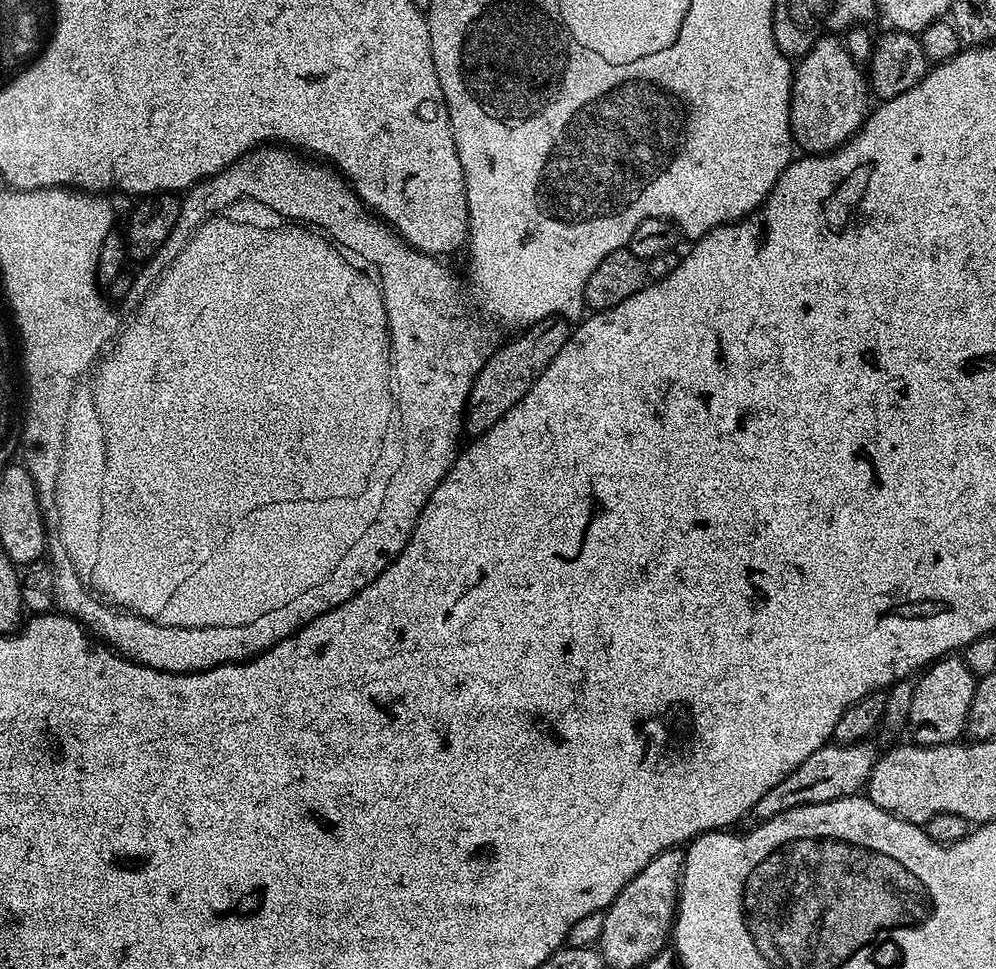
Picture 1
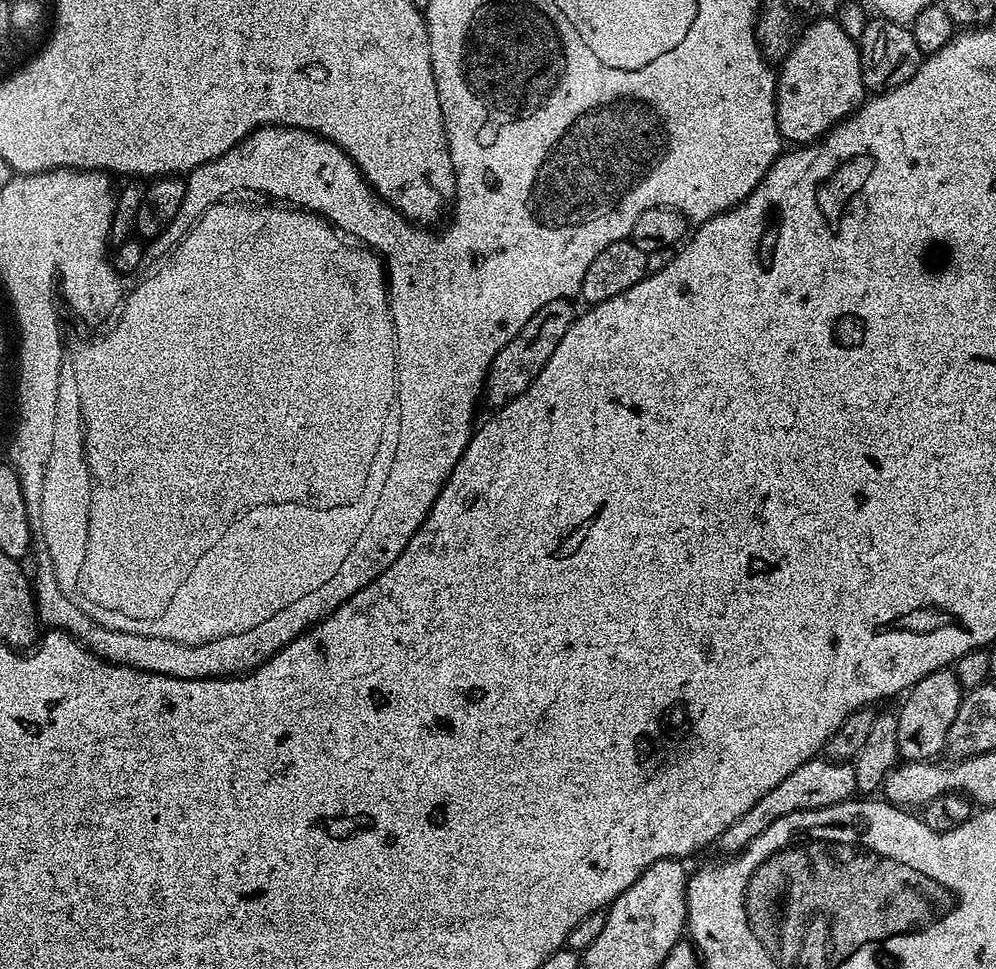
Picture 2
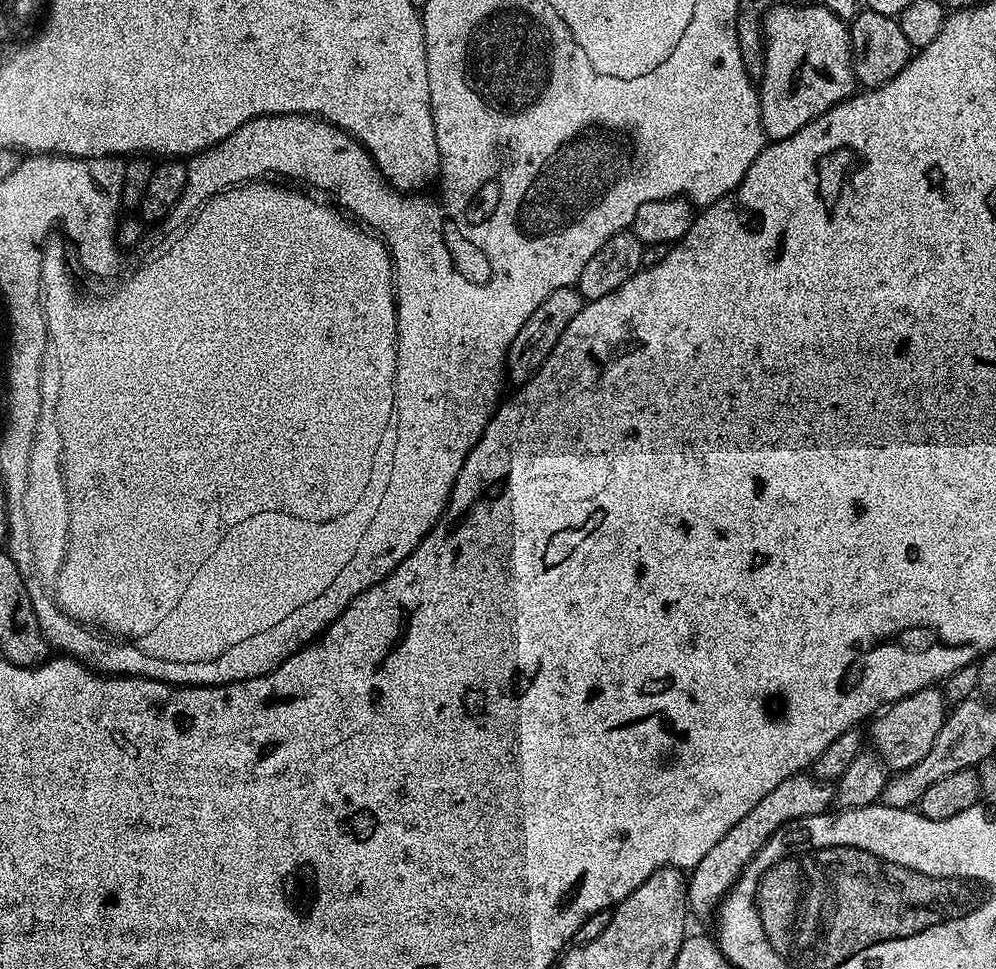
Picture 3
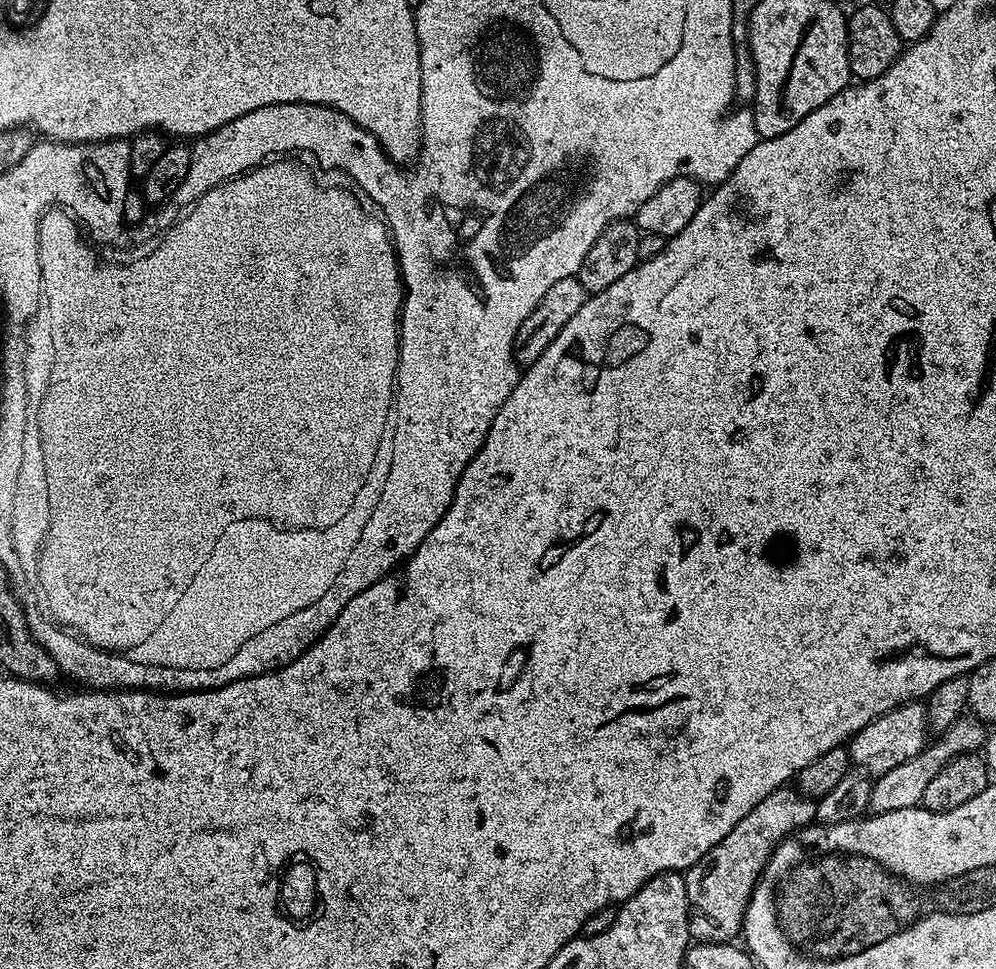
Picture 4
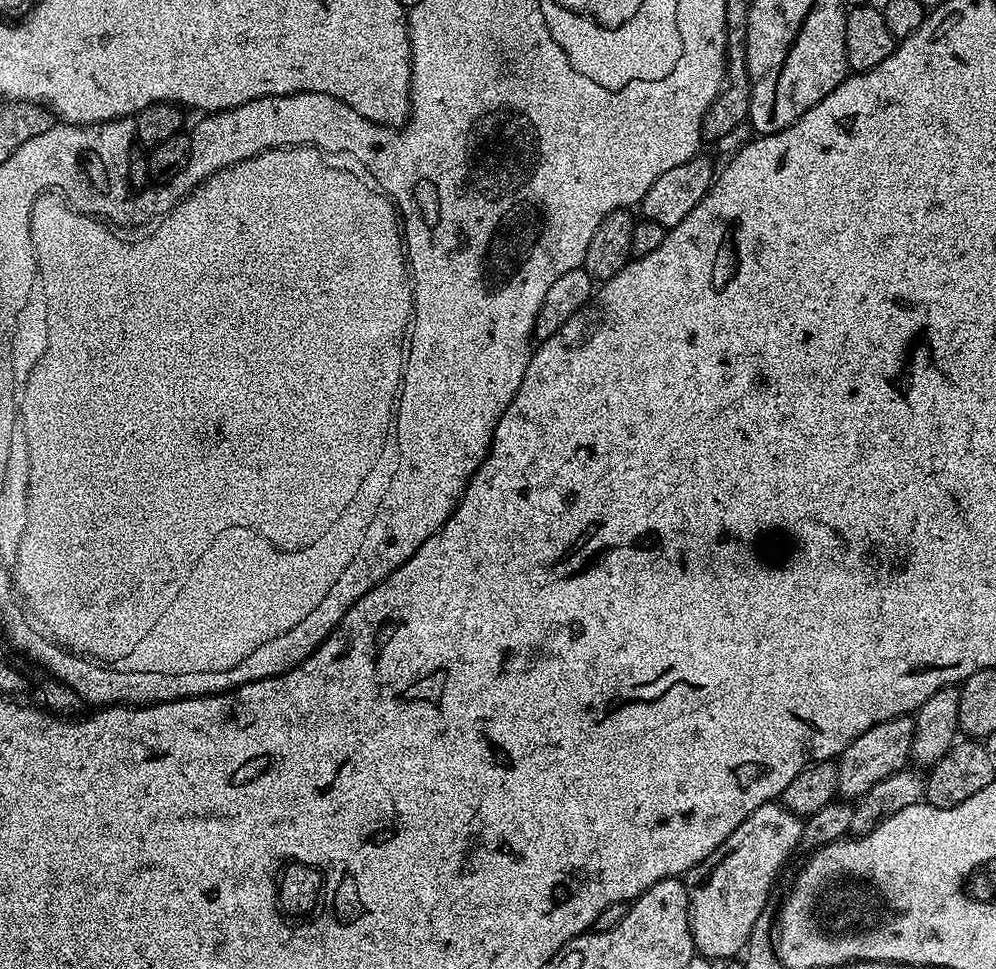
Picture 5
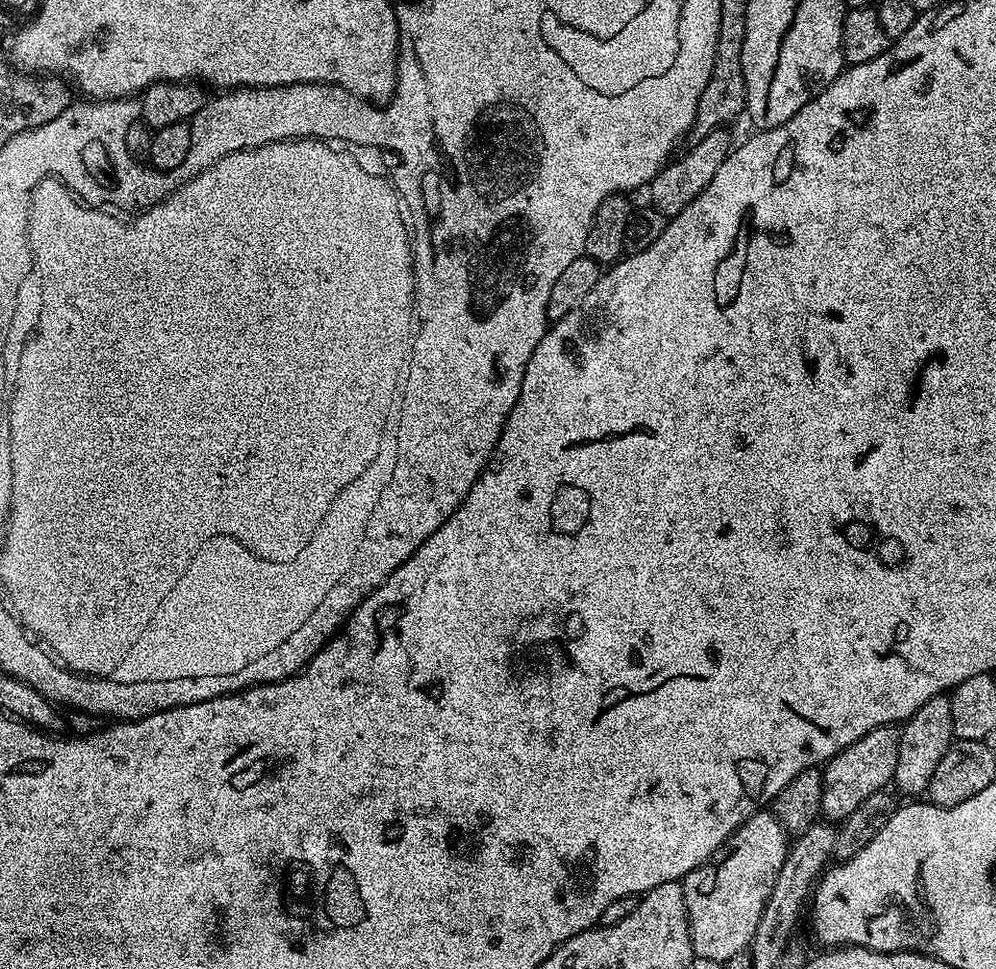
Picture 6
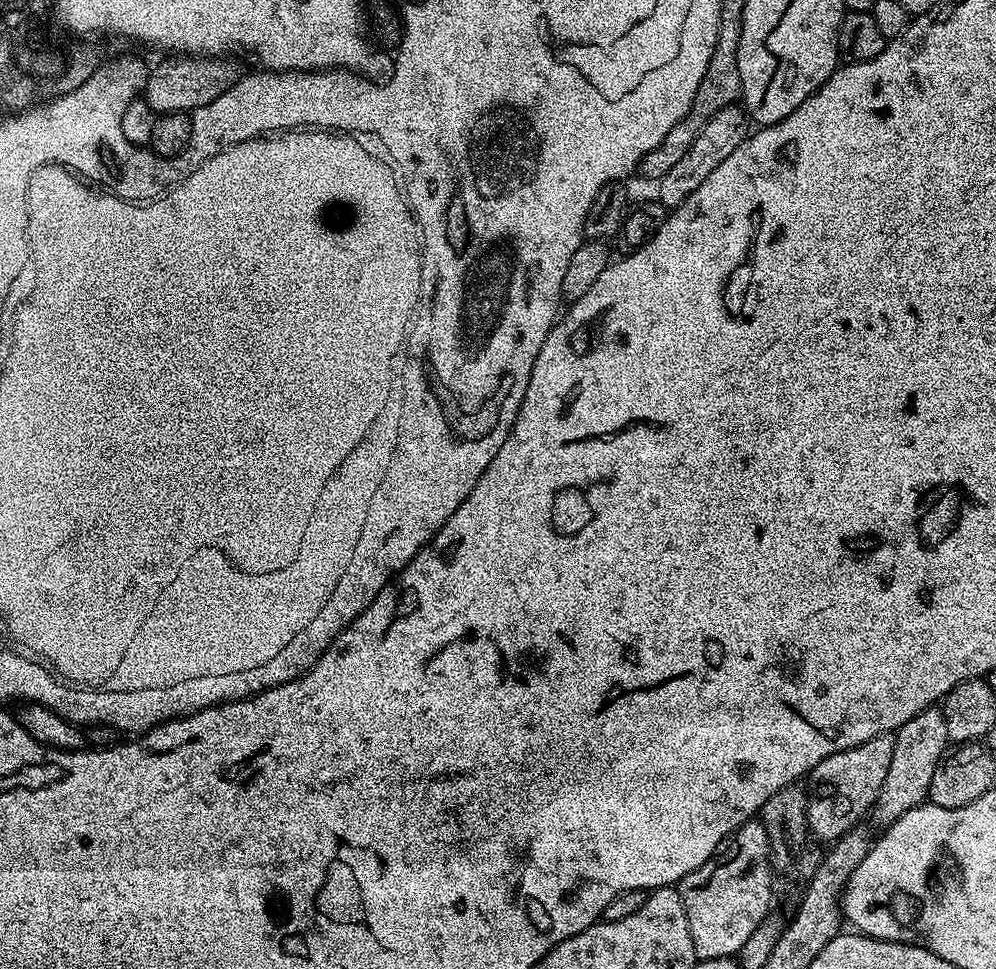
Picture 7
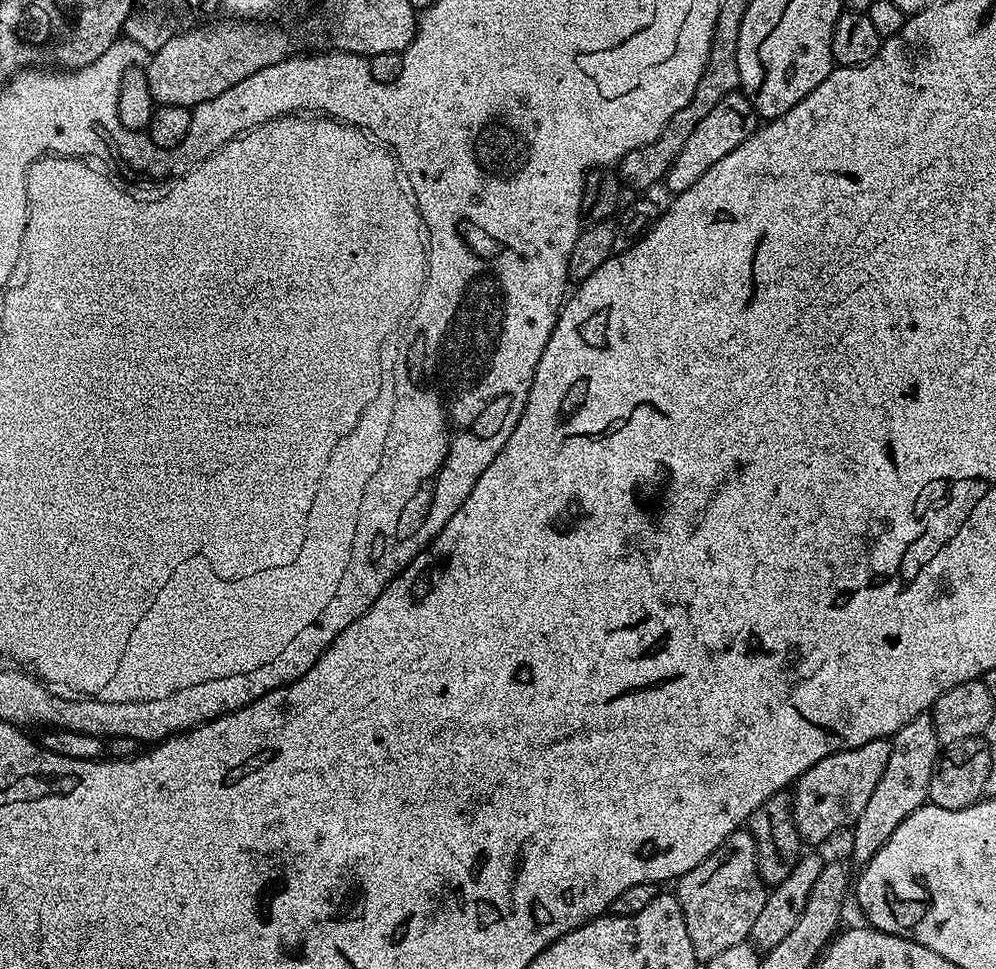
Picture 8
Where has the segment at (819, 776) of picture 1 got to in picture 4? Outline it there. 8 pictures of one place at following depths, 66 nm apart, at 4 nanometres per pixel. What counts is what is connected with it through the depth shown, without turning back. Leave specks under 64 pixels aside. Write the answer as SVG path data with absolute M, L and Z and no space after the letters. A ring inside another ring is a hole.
M792 786L766 794L766 798L762 798L762 802L758 802L758 806L754 806L754 810L750 810L750 814L714 846L714 850L683 873L688 895L688 935L693 941L727 944L741 935L752 891L773 850L781 840L787 840L815 821L816 803Z

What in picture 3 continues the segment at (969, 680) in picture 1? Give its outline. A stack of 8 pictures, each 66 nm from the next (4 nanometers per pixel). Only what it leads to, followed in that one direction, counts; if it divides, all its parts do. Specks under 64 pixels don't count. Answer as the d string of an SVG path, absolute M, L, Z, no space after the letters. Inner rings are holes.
M939 687L923 688L896 704L889 704L871 721L871 743L872 740L876 743L875 751L893 773L903 772L930 754L930 746L934 746L938 730L942 730L944 725L944 704L946 705L946 697Z

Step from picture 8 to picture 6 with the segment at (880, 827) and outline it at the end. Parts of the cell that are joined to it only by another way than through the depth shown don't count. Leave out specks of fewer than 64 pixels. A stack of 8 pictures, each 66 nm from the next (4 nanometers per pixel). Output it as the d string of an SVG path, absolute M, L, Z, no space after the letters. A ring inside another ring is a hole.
M947 695L935 696L926 702L908 720L903 721L899 729L900 745L898 746L898 766L894 777L895 787L900 787L908 798L916 798L927 793L930 778L934 778L934 770L938 770L938 762L942 762L942 754L950 750L954 742L954 718L952 717L952 701Z

